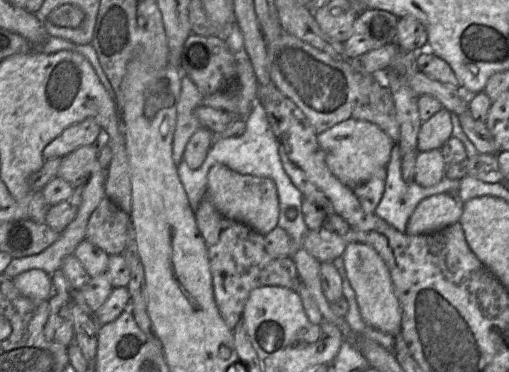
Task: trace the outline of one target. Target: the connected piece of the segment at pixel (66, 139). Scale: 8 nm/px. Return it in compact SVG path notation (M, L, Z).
M91 118L67 127L43 149L44 160L62 158L79 147L93 145L101 130Z

